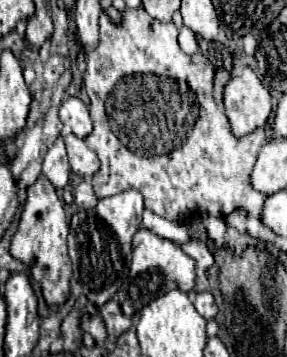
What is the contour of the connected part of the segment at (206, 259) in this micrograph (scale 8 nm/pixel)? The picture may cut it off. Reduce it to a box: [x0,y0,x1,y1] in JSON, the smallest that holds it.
[180,239,214,271]

